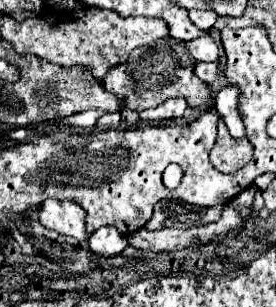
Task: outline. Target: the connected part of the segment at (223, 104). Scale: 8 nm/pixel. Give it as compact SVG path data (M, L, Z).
M224 87L216 97L216 109L222 115L228 131L234 139L244 137L244 123L240 123L240 115L236 113L238 97L240 97L240 91L234 91L230 87Z

